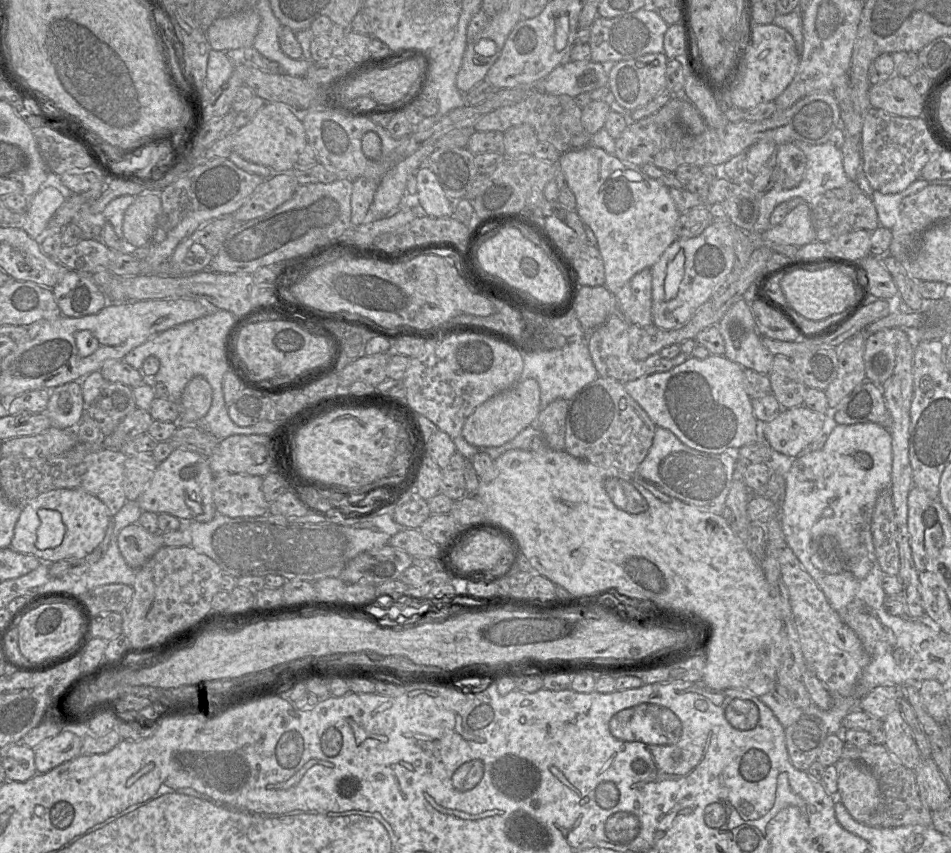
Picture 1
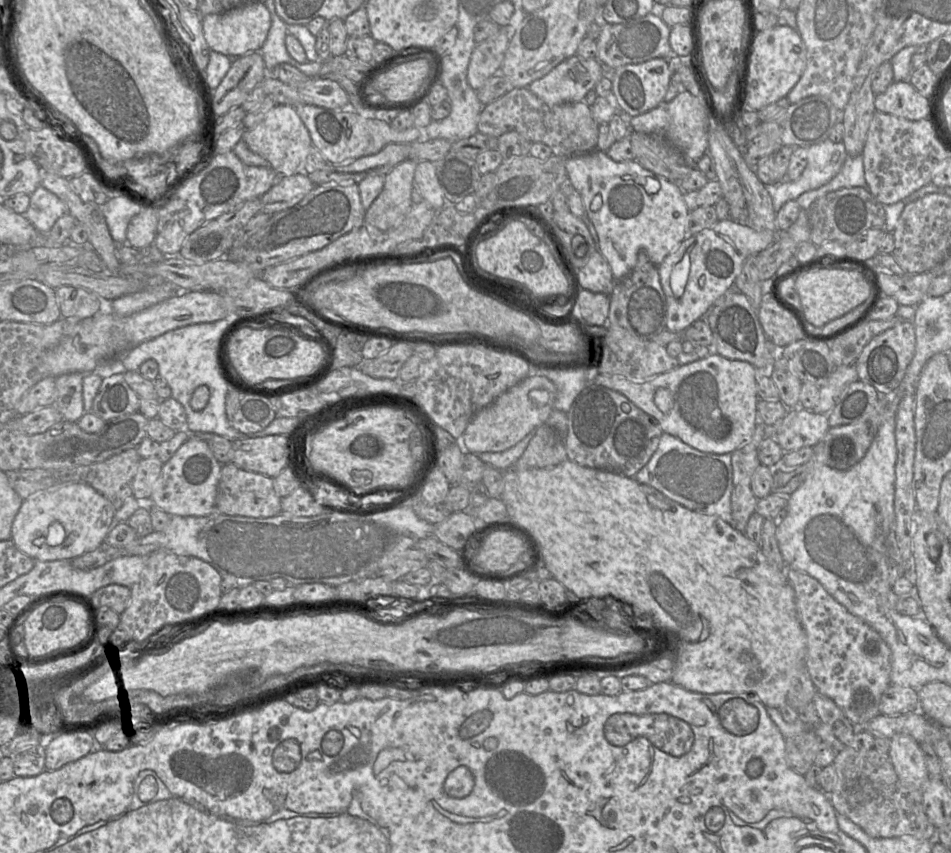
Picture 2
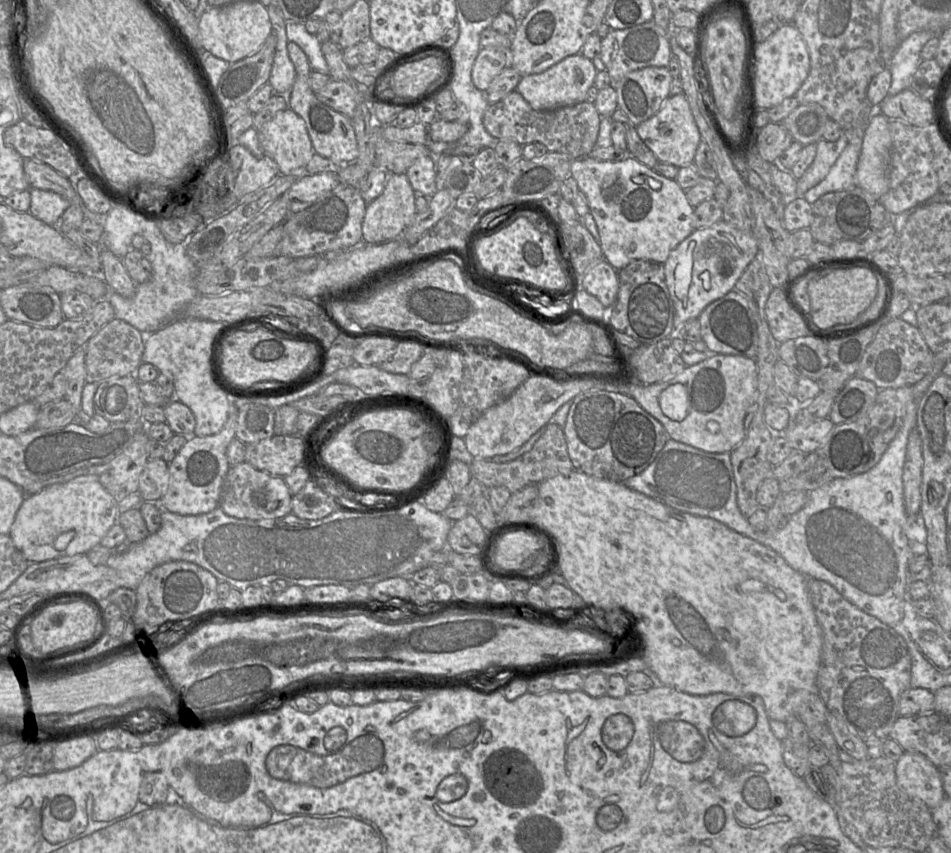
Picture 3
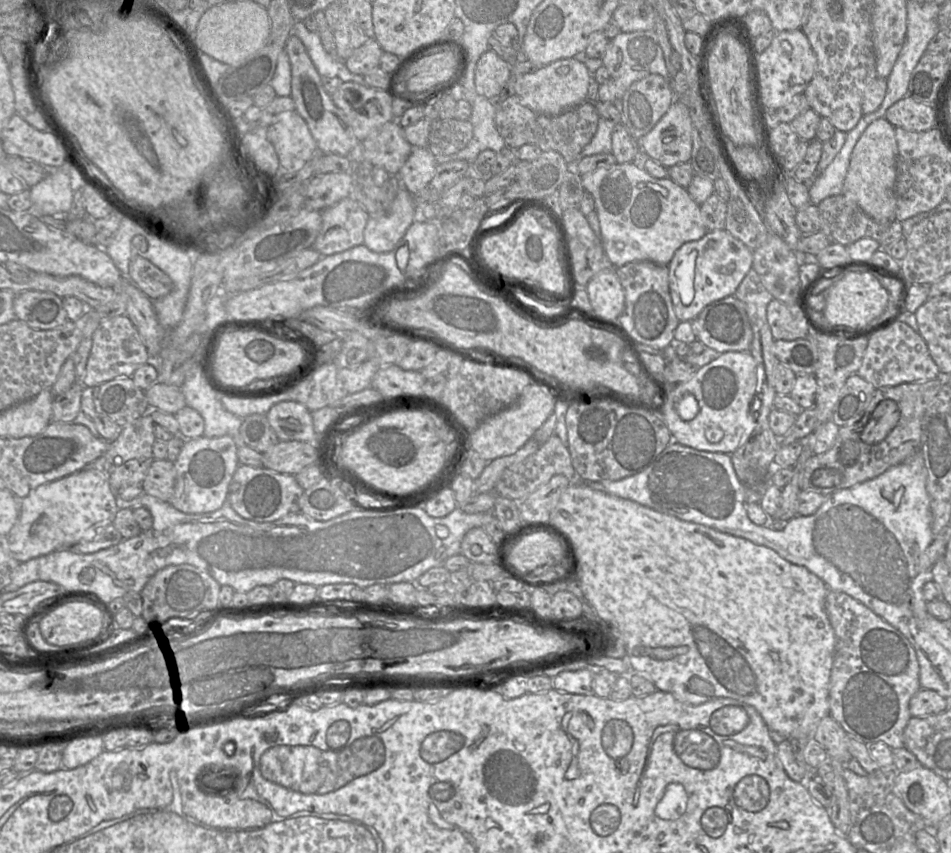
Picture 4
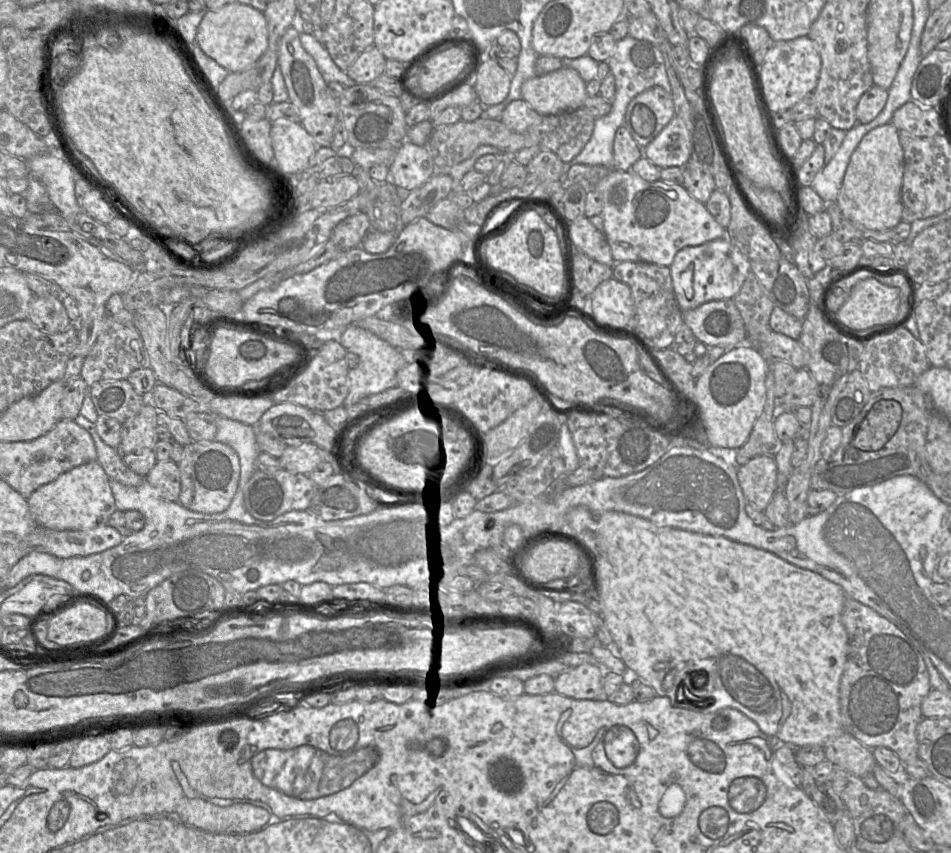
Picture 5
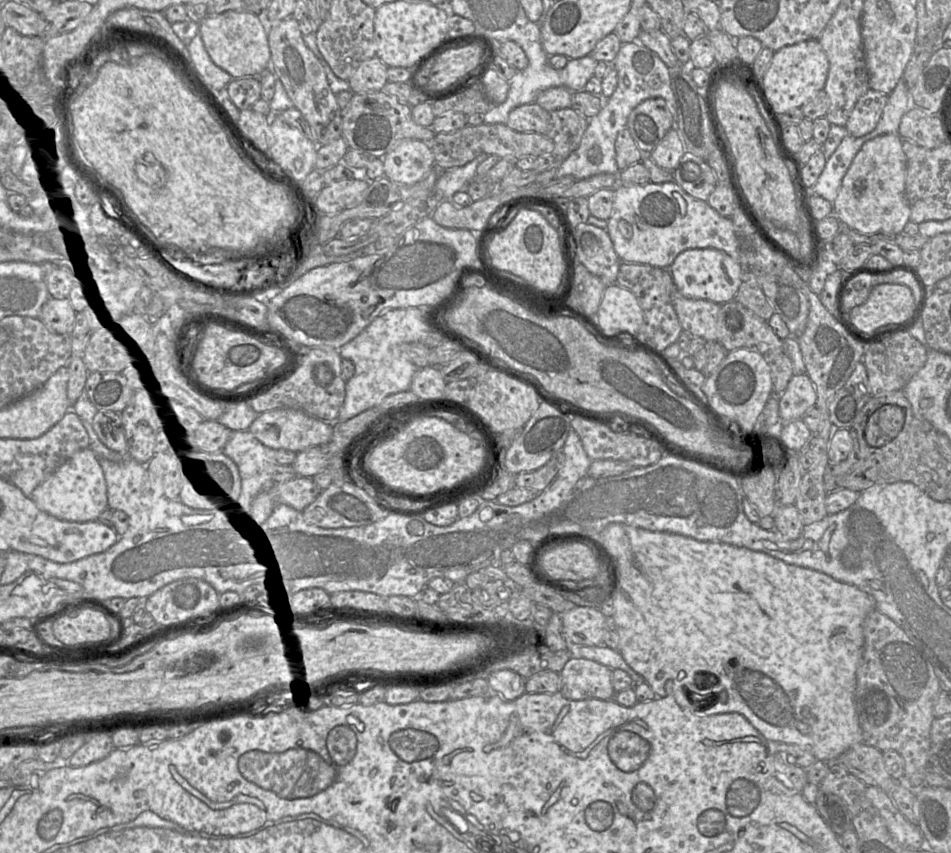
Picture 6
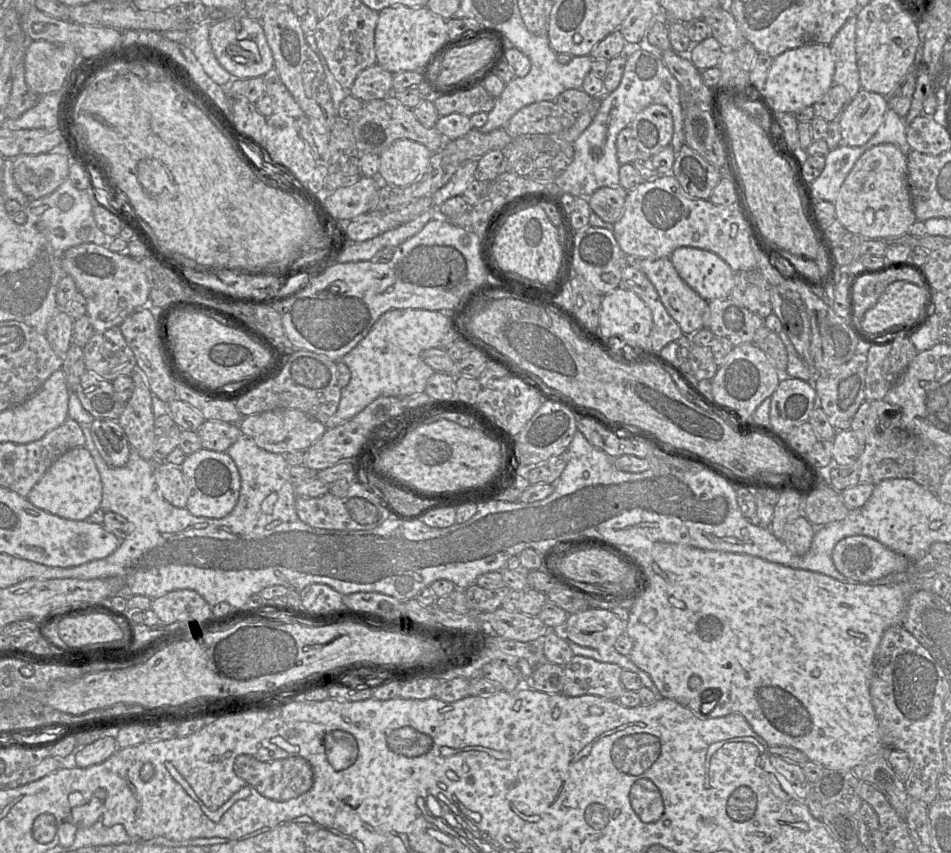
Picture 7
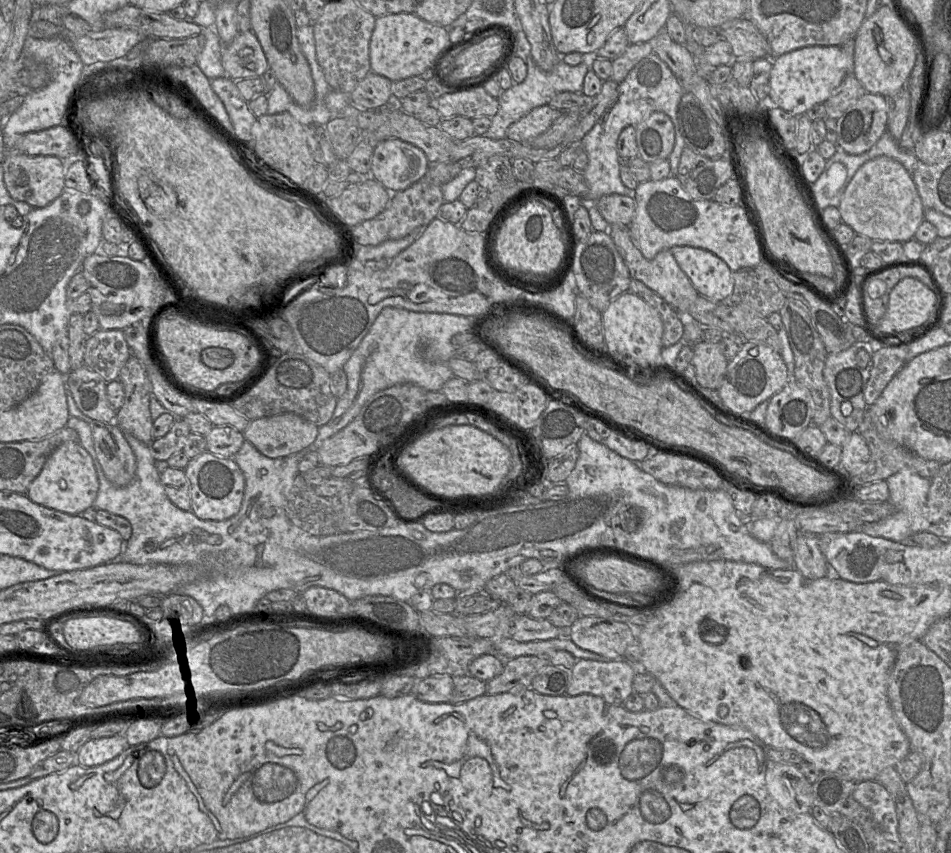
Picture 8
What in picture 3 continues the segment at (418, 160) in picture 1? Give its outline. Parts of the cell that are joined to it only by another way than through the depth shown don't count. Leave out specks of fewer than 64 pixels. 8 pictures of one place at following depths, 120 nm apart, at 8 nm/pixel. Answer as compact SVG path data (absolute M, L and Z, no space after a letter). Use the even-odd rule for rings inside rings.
M405 173L389 174L383 192L367 204L362 223L362 240L364 243L378 244L400 238L416 215L414 189Z

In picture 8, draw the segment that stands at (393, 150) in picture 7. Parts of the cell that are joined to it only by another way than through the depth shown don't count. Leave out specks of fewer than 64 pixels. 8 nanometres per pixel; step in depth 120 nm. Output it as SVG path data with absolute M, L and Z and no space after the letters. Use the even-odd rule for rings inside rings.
M391 138L374 146L370 176L395 193L421 180L428 168L428 159L421 149L398 138Z

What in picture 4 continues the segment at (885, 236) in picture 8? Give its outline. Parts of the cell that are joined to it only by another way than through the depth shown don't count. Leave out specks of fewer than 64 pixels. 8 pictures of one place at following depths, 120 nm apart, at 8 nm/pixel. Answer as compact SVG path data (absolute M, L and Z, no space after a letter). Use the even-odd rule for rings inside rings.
M884 117L873 121L864 130L851 153L842 195L875 220L895 221L897 155L895 128Z

